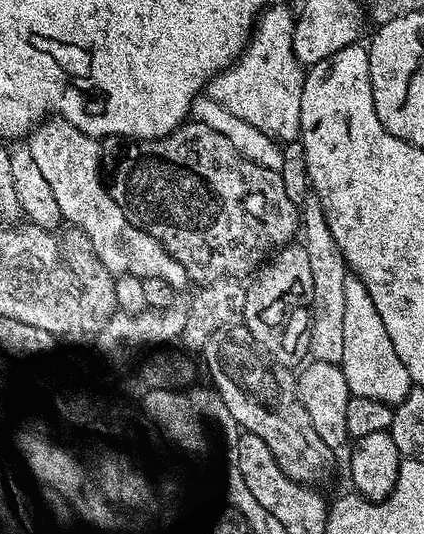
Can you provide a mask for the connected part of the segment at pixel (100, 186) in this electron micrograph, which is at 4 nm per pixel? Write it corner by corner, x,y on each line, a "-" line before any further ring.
50,115
30,130
28,144
32,159
36,159
36,167
44,171
44,179
48,179
62,213
67,218
71,217
82,232
88,235
96,255
111,273
133,273
141,278
159,276
175,287
181,287
188,281
185,267
162,246
162,242
131,221
130,216
118,206
116,199
112,199
103,180
99,138
90,137
63,117

